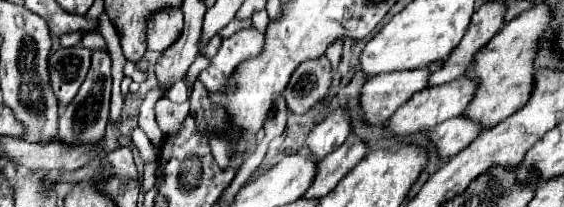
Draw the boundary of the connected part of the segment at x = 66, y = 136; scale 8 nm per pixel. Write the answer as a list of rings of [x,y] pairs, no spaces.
[[[94,51],[92,67],[90,67],[78,95],[72,99],[72,103],[66,107],[66,111],[60,115],[58,137],[64,143],[88,145],[88,143],[98,143],[104,137],[104,129],[108,123],[108,107],[110,107],[110,85],[112,85],[110,55],[106,55],[102,51]]]

